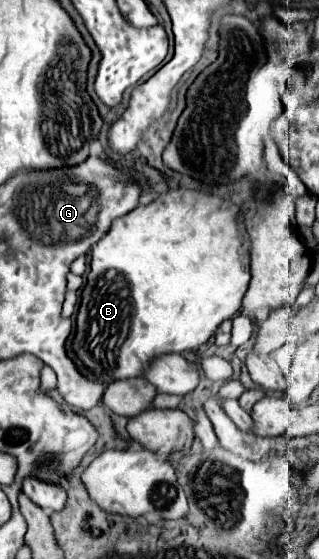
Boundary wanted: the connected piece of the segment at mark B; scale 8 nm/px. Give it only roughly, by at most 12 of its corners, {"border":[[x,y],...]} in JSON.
{"border":[[170,190],[92,246],[72,336],[96,382],[240,310],[238,206]]}

